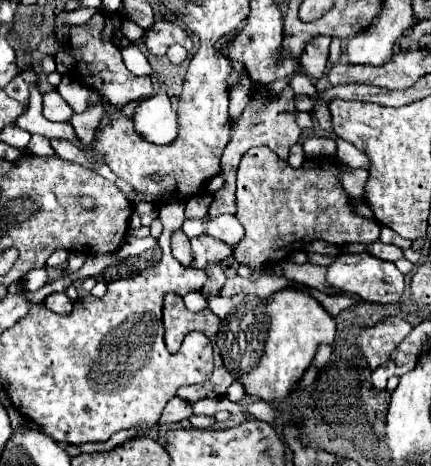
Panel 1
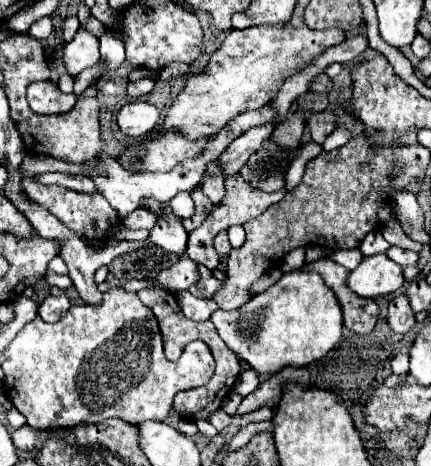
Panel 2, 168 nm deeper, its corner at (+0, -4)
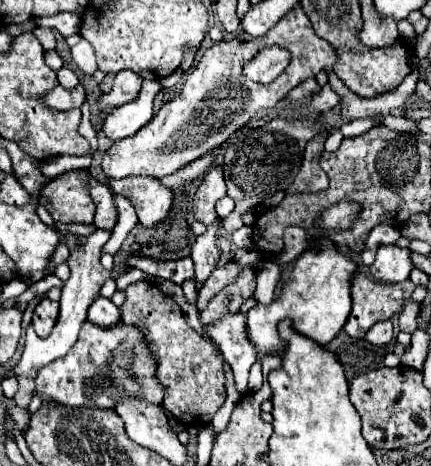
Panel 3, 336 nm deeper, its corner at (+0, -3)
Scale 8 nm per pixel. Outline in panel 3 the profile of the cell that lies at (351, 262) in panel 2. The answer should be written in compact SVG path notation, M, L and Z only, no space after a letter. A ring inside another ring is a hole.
M380 225L376 231L372 231L368 235L368 241L364 243L364 251L360 253L360 259L362 263L368 267L372 261L374 261L374 255L376 255L376 249L380 245L386 245L386 243L396 243L400 239L400 231L396 227L390 227L390 225Z

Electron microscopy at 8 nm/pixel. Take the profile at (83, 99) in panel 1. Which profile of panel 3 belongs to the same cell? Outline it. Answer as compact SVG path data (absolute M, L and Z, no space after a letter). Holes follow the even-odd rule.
M62 67L58 71L58 83L64 87L64 89L74 89L78 85L78 77L74 71L70 71L68 67Z

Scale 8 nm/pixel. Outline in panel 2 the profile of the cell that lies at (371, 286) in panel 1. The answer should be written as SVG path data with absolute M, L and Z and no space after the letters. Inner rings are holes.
M386 254L366 256L356 270L348 276L348 286L364 296L364 298L376 298L384 294L392 294L398 288L404 286L404 274L402 266L392 262Z

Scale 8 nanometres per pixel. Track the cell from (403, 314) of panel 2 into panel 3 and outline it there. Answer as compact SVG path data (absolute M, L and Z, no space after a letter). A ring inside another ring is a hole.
M382 321L382 323L376 323L364 337L366 341L370 341L372 345L388 345L392 339L394 339L394 325L392 321Z

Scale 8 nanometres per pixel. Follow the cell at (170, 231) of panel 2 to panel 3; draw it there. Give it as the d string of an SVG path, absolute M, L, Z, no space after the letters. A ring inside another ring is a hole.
M124 177L120 181L108 179L108 185L114 193L128 197L132 201L142 227L156 229L164 225L170 207L174 203L174 195L168 193L154 177Z

